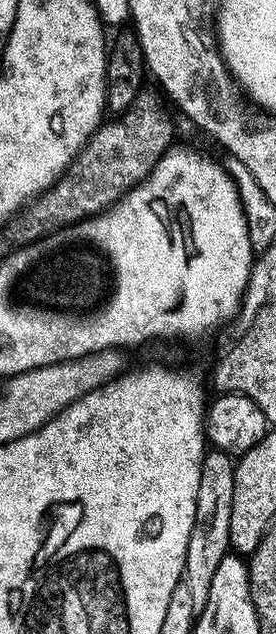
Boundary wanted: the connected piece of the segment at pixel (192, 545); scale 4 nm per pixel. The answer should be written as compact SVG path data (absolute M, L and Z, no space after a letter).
M210 448L202 456L200 488L196 488L196 516L192 520L192 532L188 536L188 552L186 553L186 568L184 571L184 583L188 586L189 593L192 596L192 608L195 612L204 608L204 600L208 600L208 588L212 586L212 575L216 572L220 560L226 558L230 550L228 523L232 521L232 488L234 487L235 465L235 459L224 453L223 450Z

